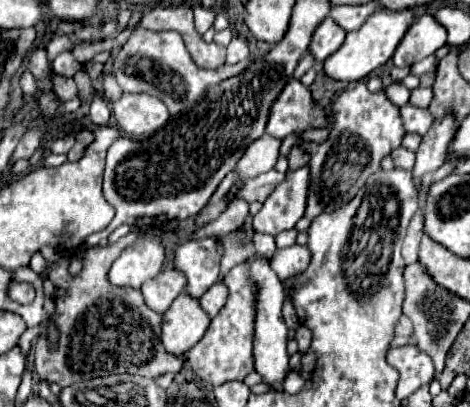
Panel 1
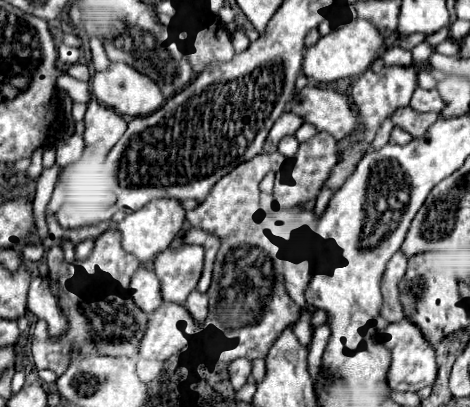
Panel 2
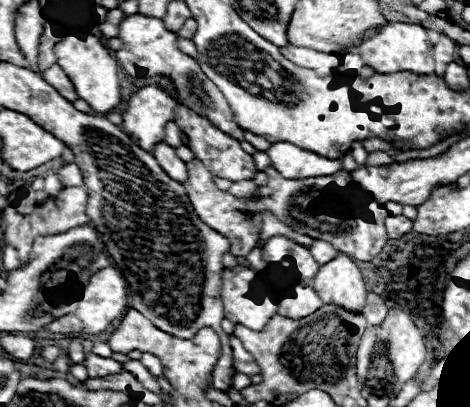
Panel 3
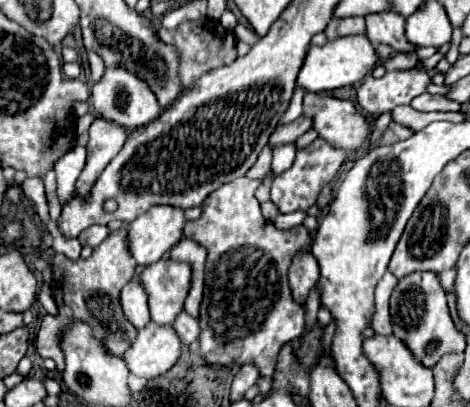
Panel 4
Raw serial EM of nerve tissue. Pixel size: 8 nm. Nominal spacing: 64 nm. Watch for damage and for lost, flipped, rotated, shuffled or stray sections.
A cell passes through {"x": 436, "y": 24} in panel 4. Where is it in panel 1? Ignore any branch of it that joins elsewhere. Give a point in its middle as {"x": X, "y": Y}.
{"x": 423, "y": 40}

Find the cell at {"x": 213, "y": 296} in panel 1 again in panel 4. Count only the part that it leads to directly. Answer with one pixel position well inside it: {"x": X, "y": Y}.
{"x": 188, "y": 329}

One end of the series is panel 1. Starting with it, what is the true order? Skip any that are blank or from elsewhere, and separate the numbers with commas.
1, 3, 2, 4

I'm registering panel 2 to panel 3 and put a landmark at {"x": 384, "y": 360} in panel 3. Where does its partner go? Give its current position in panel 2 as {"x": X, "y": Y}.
{"x": 107, "y": 386}

